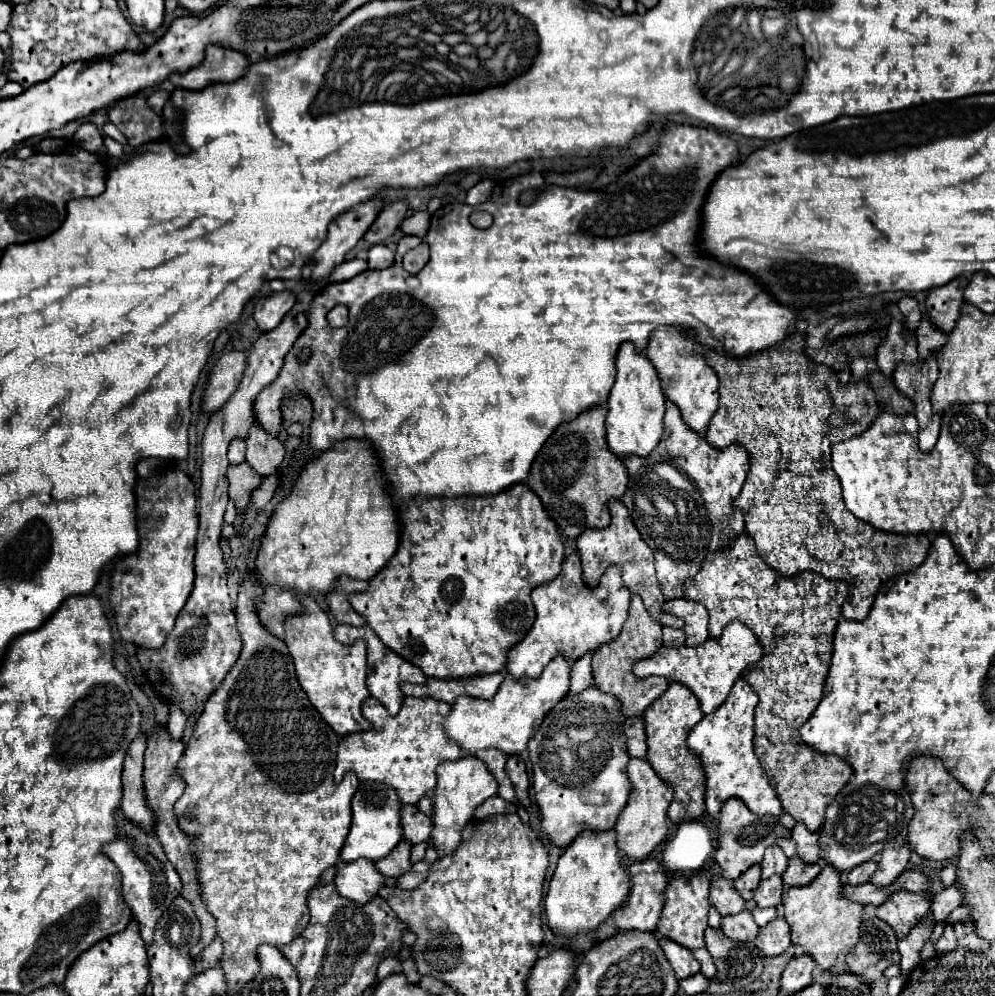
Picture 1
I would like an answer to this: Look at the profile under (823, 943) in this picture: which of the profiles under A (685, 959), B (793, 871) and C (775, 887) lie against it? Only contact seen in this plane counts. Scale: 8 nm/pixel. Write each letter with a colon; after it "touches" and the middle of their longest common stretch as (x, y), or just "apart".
A: apart
B: touches (807, 883)
C: touches (781, 898)

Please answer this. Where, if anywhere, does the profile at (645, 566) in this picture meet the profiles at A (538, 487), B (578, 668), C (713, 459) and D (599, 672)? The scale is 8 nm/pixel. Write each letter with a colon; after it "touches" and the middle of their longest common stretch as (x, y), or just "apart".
A: touches (609, 514)
B: apart
C: touches (646, 545)
D: touches (647, 609)

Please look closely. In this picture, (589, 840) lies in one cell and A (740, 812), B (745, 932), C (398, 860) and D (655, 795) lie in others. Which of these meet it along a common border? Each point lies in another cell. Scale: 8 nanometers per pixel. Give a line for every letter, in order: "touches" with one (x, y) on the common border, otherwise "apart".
A: apart
B: apart
C: apart
D: touches (615, 842)

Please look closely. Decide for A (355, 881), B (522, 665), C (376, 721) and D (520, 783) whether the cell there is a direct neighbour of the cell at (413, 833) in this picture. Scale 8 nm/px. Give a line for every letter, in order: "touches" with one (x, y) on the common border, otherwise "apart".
A: apart
B: apart
C: touches (409, 803)
D: apart

